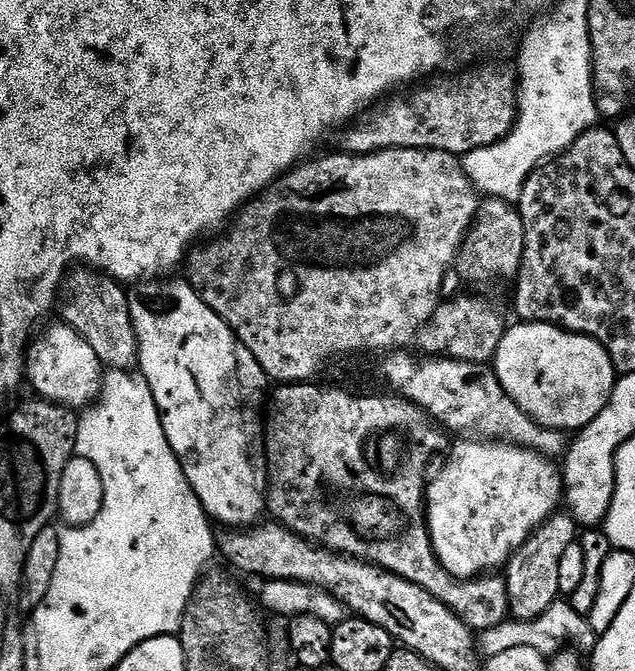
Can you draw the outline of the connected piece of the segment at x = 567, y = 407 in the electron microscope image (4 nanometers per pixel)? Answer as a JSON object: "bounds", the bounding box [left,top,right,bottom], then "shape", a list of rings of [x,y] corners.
{"bounds":[494,322,618,430],"shape":[[[516,322],[496,348],[494,373],[501,389],[541,429],[582,430],[593,424],[608,405],[618,379],[610,354],[593,336],[582,336],[547,322],[541,328],[526,328]]]}

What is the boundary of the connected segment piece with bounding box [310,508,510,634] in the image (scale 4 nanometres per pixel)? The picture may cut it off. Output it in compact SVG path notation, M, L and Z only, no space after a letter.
M315 508L310 512L310 520L311 531L320 532L322 539L330 539L332 532L340 539L330 544L331 551L363 558L369 564L385 568L387 572L392 572L396 576L401 576L422 586L422 590L426 590L434 598L438 598L438 602L442 602L448 607L473 633L476 631L477 634L483 634L509 619L510 601L505 581L499 575L496 577L496 574L488 574L483 578L457 578L449 574L440 564L436 551L432 548L432 537L428 535L426 516L423 511L412 511L414 526L412 526L410 534L406 534L404 538L400 538L396 542L384 542L380 538L354 538L350 534L350 530L346 530L346 525L336 522L336 518L330 512L320 510L320 508Z

